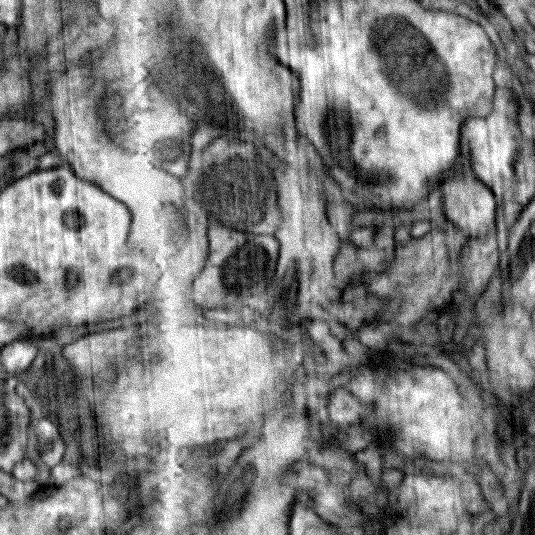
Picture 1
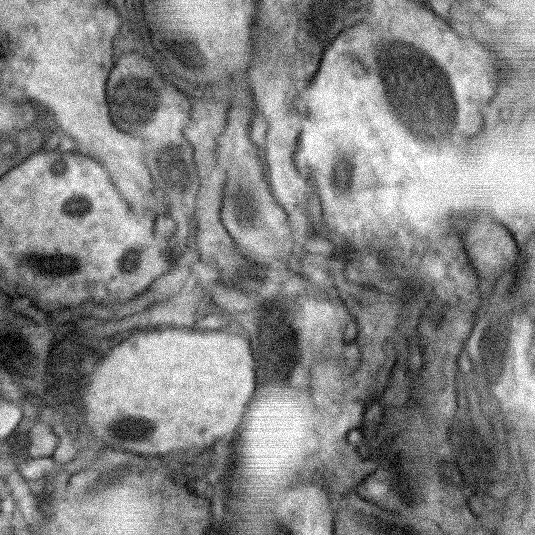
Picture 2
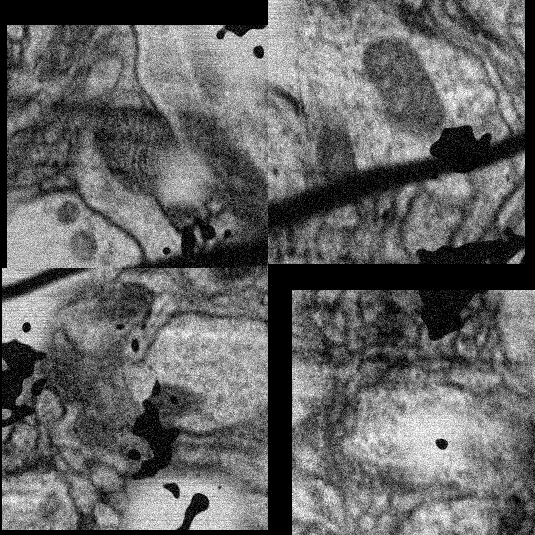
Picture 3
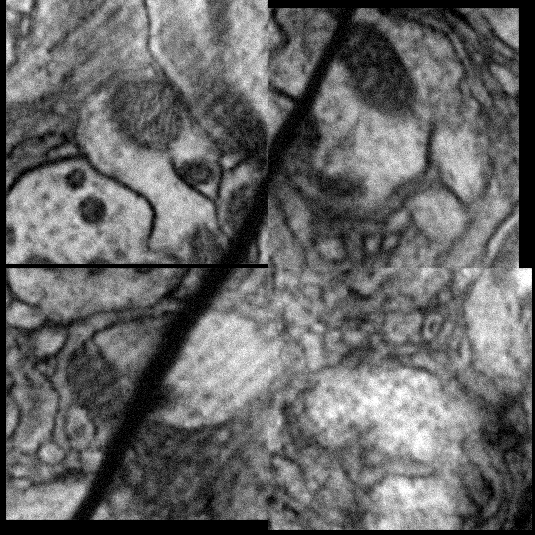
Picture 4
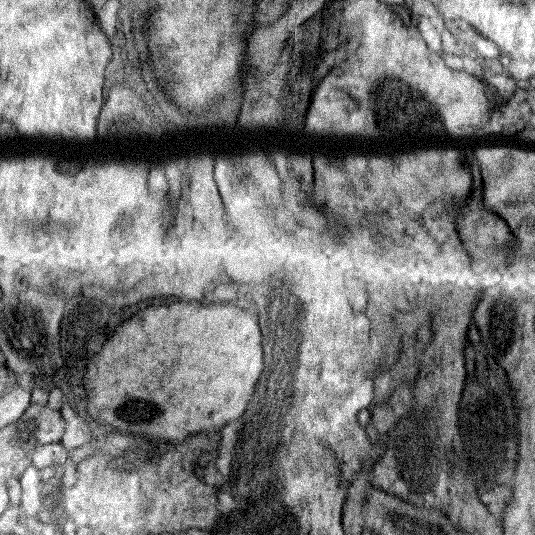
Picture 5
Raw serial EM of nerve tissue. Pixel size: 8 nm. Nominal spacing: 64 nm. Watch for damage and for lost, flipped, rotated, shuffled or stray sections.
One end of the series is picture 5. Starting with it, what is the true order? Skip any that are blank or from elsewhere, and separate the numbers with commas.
5, 2, 1, 4, 3

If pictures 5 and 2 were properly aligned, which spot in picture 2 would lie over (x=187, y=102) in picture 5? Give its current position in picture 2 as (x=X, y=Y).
(x=196, y=59)

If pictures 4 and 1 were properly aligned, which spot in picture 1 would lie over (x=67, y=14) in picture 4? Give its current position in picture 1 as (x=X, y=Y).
(x=50, y=23)

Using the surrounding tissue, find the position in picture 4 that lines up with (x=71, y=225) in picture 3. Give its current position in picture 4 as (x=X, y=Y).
(x=79, y=190)

